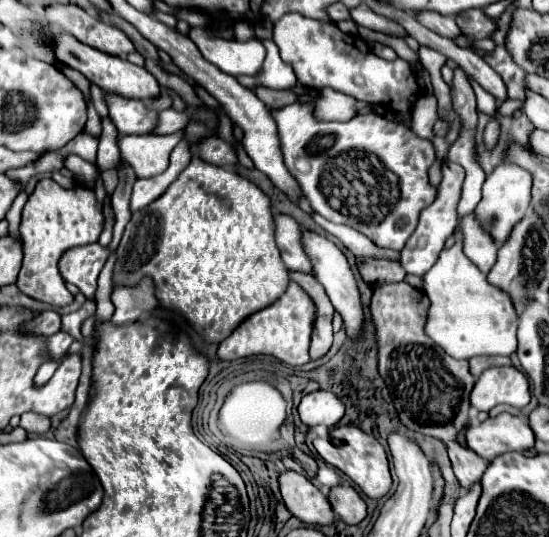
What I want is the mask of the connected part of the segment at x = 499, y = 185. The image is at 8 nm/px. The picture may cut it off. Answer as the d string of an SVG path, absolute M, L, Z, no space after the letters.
M503 161L495 167L491 175L487 175L483 183L483 199L479 201L475 213L483 225L485 231L495 239L497 245L505 243L505 237L509 237L515 223L527 213L529 201L531 201L531 173L527 169L521 169L519 165L513 165L509 161Z

